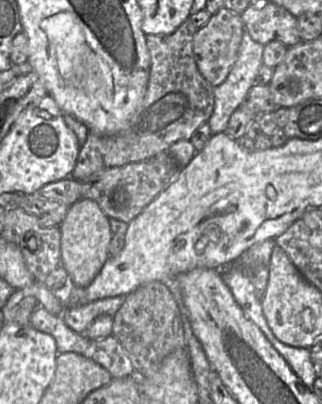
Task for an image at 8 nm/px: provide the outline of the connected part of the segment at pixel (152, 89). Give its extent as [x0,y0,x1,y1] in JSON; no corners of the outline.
[70,19,214,180]

